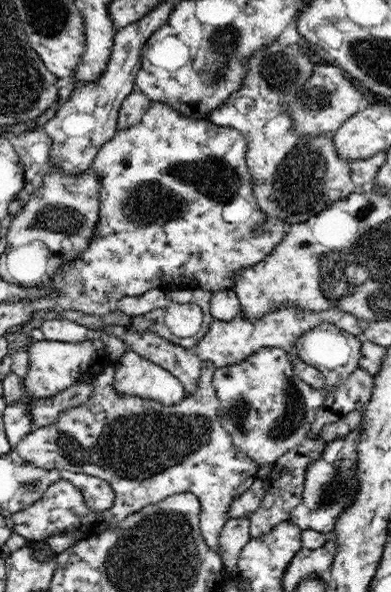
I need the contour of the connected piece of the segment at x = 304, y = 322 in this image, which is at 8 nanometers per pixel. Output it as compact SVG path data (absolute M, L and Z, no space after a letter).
M273 304L262 316L256 318L247 318L245 314L239 313L229 320L213 320L206 335L197 343L194 351L202 361L213 363L215 368L231 366L243 363L259 348L291 348L296 343L296 337L303 335L303 331L311 331L312 327L323 323L336 325L339 329L362 338L362 322L350 312L334 308L327 309L327 311L314 311L311 308L299 308L293 304L281 304L280 306Z

